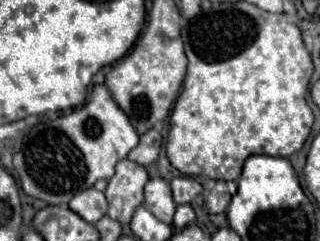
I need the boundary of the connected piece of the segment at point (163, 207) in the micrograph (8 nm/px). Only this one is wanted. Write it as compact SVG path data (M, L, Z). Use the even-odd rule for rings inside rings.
M150 178L150 182L146 184L146 190L144 190L144 196L146 196L144 208L148 212L152 212L158 220L172 224L172 218L176 212L176 202L172 198L172 190L170 190L168 182L162 178Z

